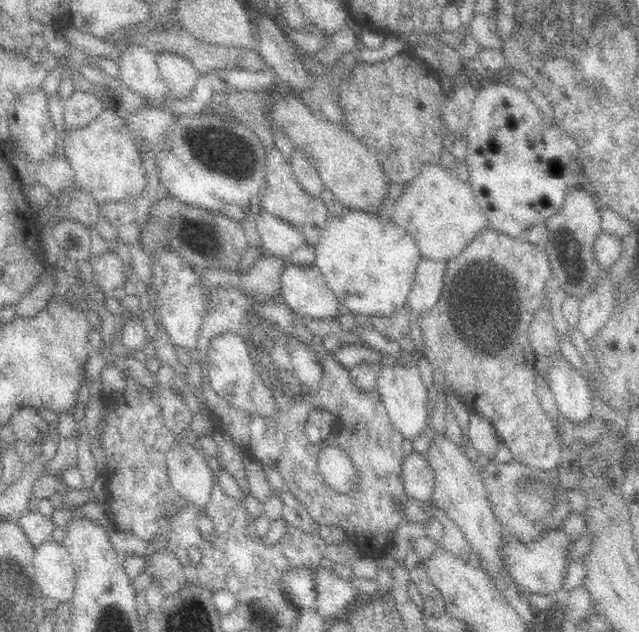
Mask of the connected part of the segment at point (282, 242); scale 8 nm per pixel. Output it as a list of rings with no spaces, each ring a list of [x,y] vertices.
[[[261,209],[256,221],[257,245],[261,256],[289,257],[306,244],[303,232],[276,215]]]

